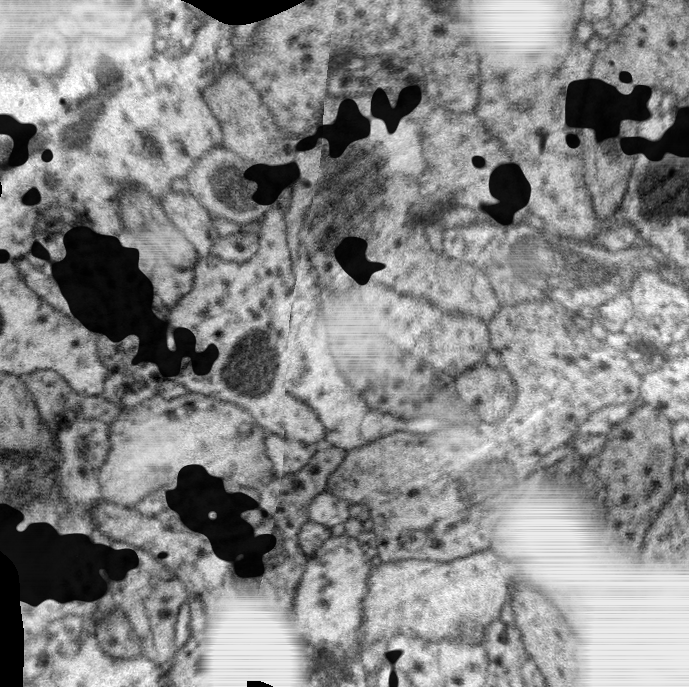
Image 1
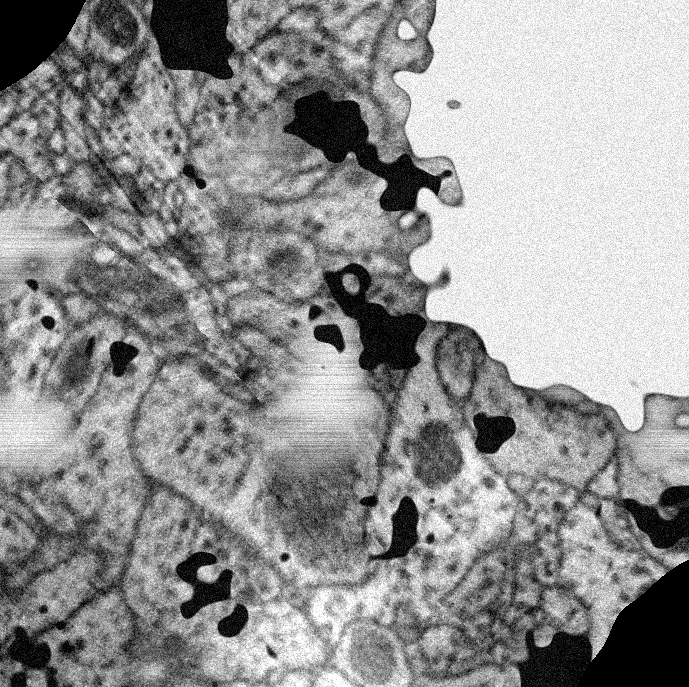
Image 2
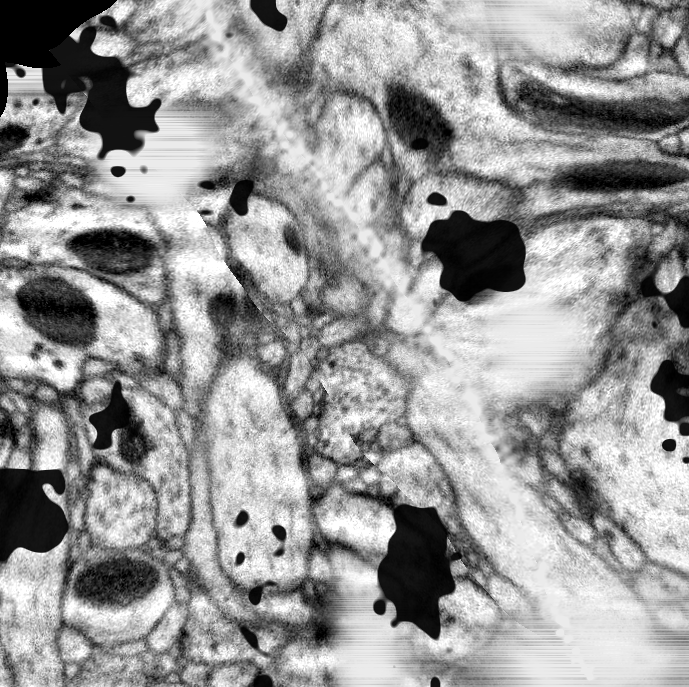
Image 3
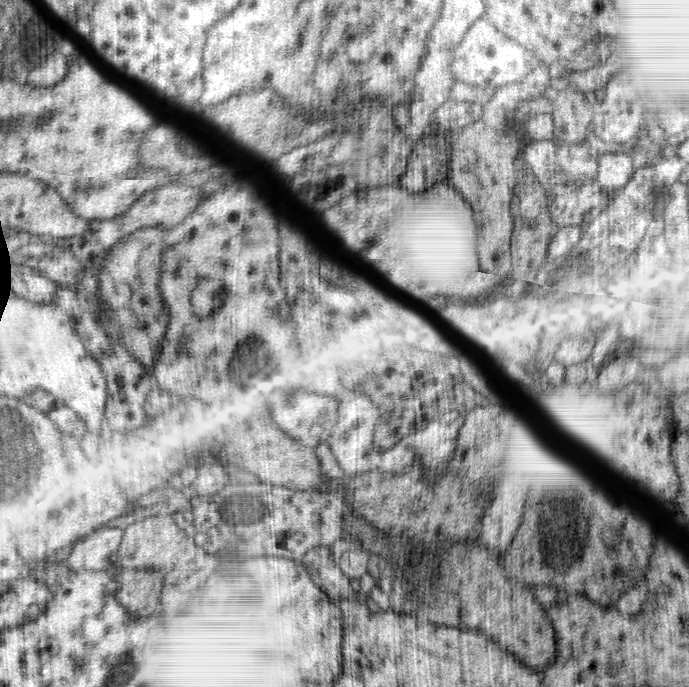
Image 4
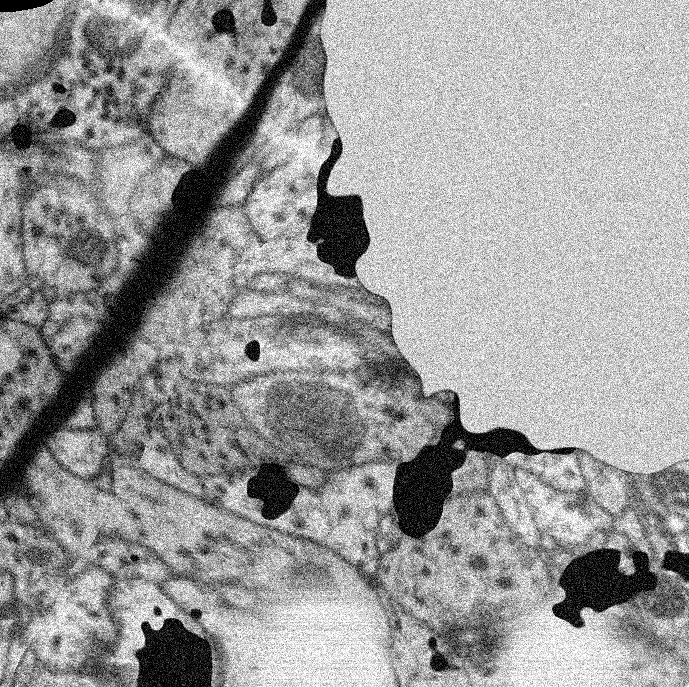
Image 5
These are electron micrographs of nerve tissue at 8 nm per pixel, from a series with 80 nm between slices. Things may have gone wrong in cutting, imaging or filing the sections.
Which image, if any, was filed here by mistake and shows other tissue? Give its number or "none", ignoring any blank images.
3

